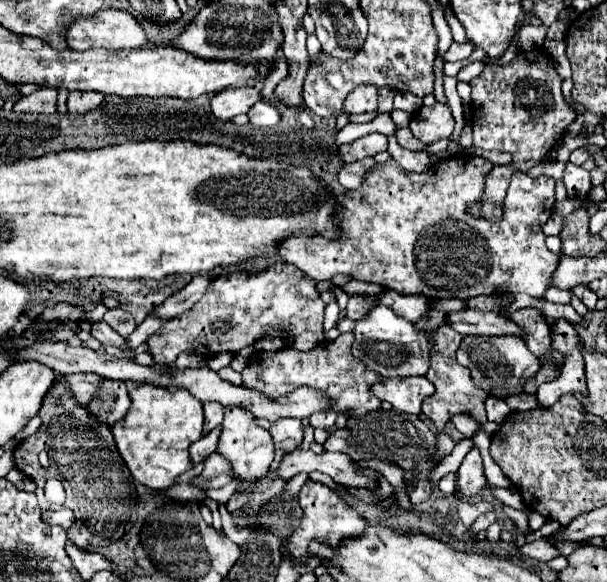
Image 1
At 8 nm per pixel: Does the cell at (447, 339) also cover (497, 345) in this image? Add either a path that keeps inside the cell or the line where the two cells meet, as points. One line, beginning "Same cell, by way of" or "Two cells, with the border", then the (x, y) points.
Two cells, with the border (462, 336), (456, 353), (457, 362), (462, 367), (470, 370), (473, 382), (479, 388), (482, 388), (482, 391), (489, 391), (490, 396)

